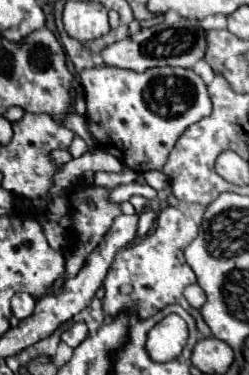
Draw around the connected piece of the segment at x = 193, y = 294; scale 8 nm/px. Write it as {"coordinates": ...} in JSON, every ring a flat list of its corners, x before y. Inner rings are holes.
{"coordinates":[[188,285,186,289,184,289,184,297,188,299,188,303,194,307,194,309,200,309,202,305,204,305,204,301,206,301,206,295,204,295,204,291,200,289,200,285]]}

